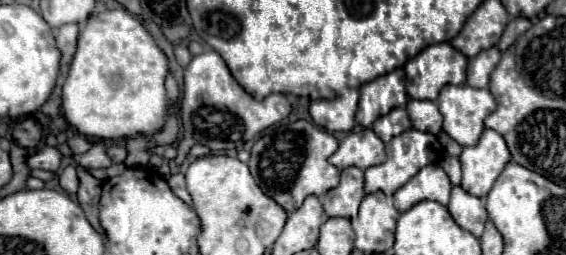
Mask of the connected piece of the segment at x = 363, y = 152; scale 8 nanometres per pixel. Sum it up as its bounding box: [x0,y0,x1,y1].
[328,129,386,169]

